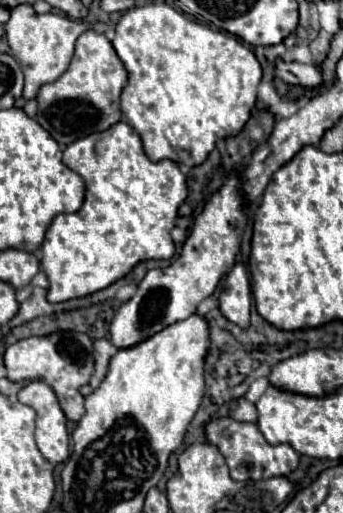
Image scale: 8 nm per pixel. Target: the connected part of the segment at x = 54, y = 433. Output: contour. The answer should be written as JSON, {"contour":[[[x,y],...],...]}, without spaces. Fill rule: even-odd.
{"contour":[[[41,380],[29,382],[19,392],[19,402],[37,412],[35,440],[41,454],[51,464],[61,464],[69,458],[69,432],[67,418],[57,402],[55,392]]]}

